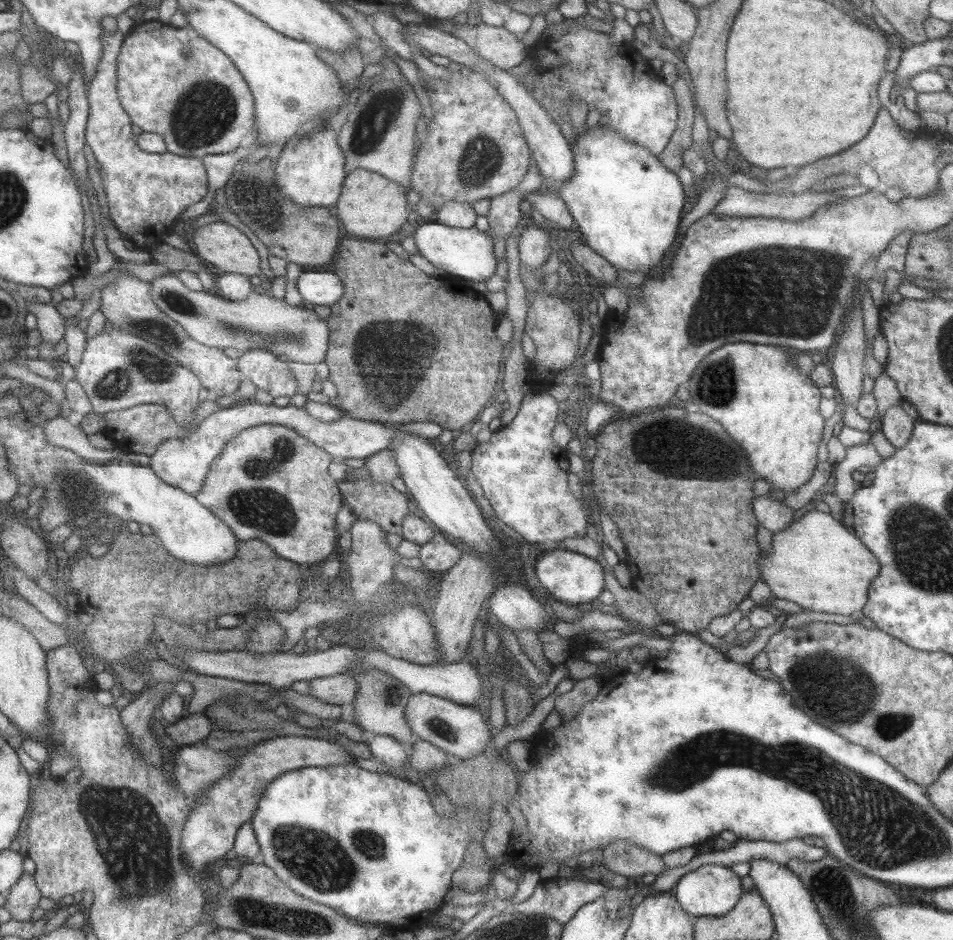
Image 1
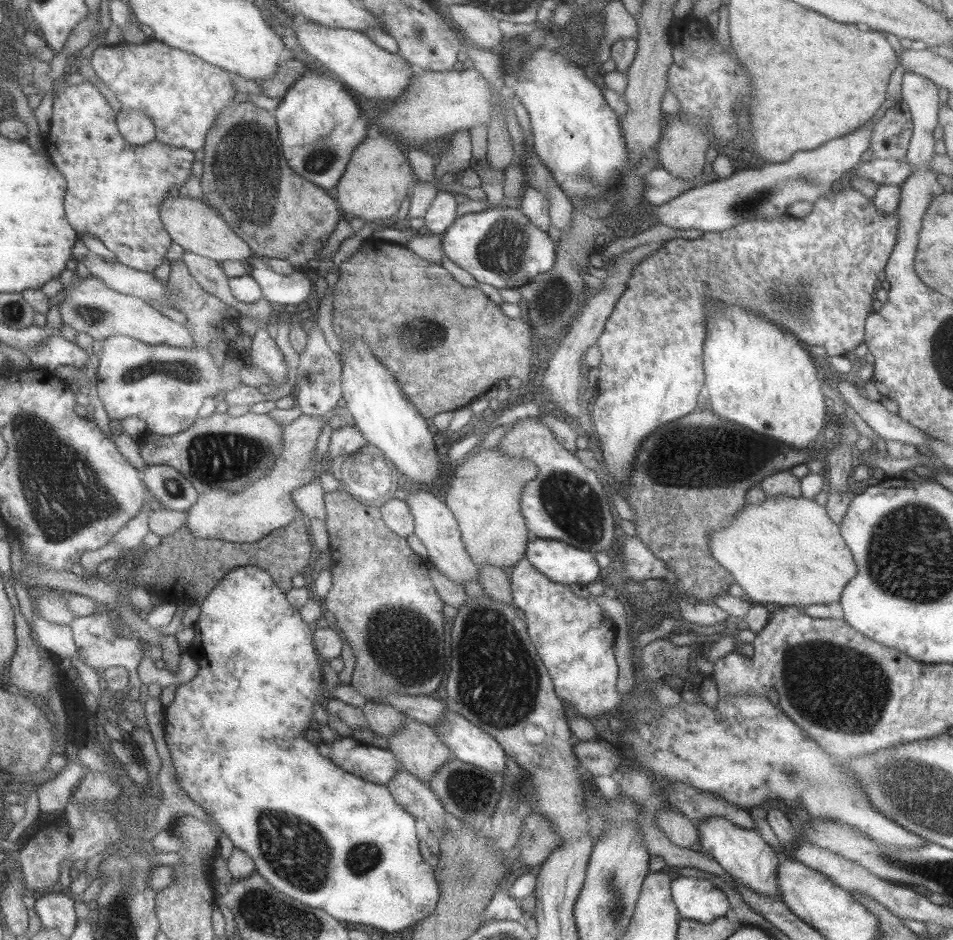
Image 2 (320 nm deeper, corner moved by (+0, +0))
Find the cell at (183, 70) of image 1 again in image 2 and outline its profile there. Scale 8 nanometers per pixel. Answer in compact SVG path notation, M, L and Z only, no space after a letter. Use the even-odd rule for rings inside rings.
M153 38L141 45L121 41L117 45L96 48L90 63L96 75L121 102L122 108L145 112L155 121L159 142L175 148L204 150L207 146L207 136L215 130L214 124L218 114L234 102L233 95L237 92L233 87L234 74L231 72L209 64L193 53L184 52L181 48L173 48Z

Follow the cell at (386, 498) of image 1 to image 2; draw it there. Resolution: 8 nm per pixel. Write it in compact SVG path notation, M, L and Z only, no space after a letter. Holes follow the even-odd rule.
M337 491L325 494L324 501L326 503L326 530L330 536L330 549L332 550L332 573L333 586L329 594L322 600L322 606L325 610L333 613L338 630L346 636L348 644L350 644L351 652L355 657L354 668L350 679L350 685L359 694L362 694L368 701L386 704L386 694L388 692L396 692L396 694L425 695L431 694L441 678L443 678L443 619L442 614L443 602L438 597L435 587L428 575L427 559L421 558L414 554L407 545L406 538L398 536L397 533L391 532L387 527L385 520L382 518L380 508L371 506L366 503L357 501L351 494L347 492Z

